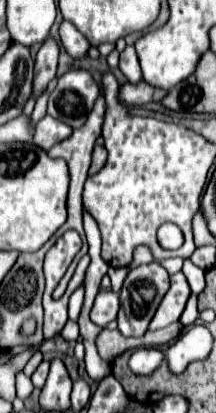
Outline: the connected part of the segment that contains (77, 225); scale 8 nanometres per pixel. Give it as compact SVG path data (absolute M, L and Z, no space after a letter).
M100 95L100 97L96 99L96 105L94 105L92 113L88 115L86 123L84 123L80 129L74 129L74 133L72 133L68 139L64 139L64 141L56 143L56 145L48 151L48 155L50 155L50 157L62 157L62 159L66 159L66 163L68 163L68 167L70 167L68 221L64 223L64 227L60 227L60 231L58 231L58 233L66 233L68 229L74 229L74 231L78 231L78 233L80 233L80 237L82 239L82 247L80 251L68 267L64 277L59 282L59 285L53 291L52 297L54 299L59 299L65 293L67 285L72 278L80 259L88 253L88 243L86 235L84 235L84 227L82 227L82 187L84 187L84 181L86 181L86 177L88 177L88 169L90 169L90 163L92 163L92 149L94 149L96 137L100 135L100 127L102 127L102 123L104 123L104 111L106 111L106 103L104 103L104 97Z

